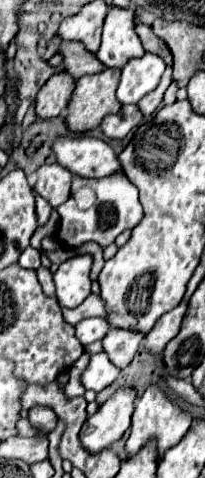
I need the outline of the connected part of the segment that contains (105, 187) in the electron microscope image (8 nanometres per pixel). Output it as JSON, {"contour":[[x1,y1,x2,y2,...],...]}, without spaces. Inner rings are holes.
{"contour":[[118,171,118,173,112,173,110,177,104,177,104,179,84,179,84,177,76,175,72,181,72,195,62,207,58,207,58,213,60,213,60,227,58,227,56,237,62,243,66,243,68,247,78,247,86,241,96,241,102,247,106,247,106,245,114,243,114,239,122,231,138,225,138,221,142,219,142,205,138,199,136,185,126,177,124,171],[80,187,90,187,96,195,94,205,88,209,78,209,78,205,74,201,74,193]]}

